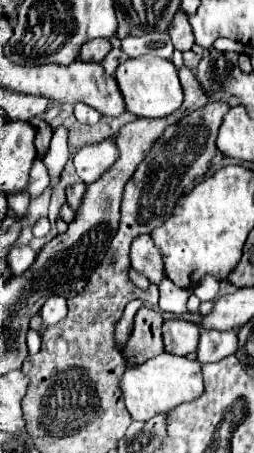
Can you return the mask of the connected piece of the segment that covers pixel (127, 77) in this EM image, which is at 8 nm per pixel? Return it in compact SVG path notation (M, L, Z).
M143 56L143 58L129 58L123 64L119 64L115 78L119 82L119 90L125 98L127 112L135 116L147 116L147 118L157 118L157 116L167 116L179 110L183 104L183 90L179 84L177 68L173 66L171 60L163 58L153 58L153 56Z

